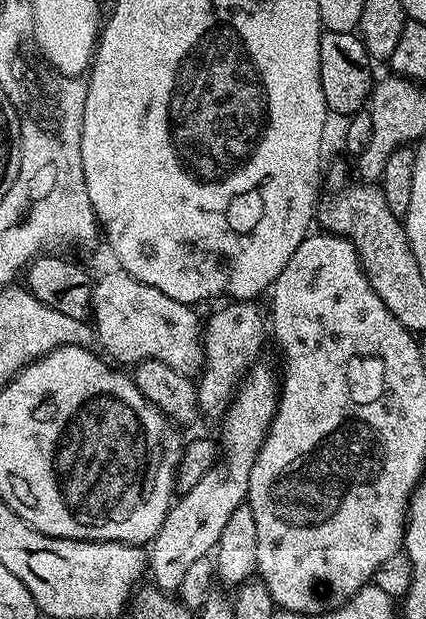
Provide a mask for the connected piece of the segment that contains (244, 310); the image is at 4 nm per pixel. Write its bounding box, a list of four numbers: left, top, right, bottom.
[197,300,265,418]

